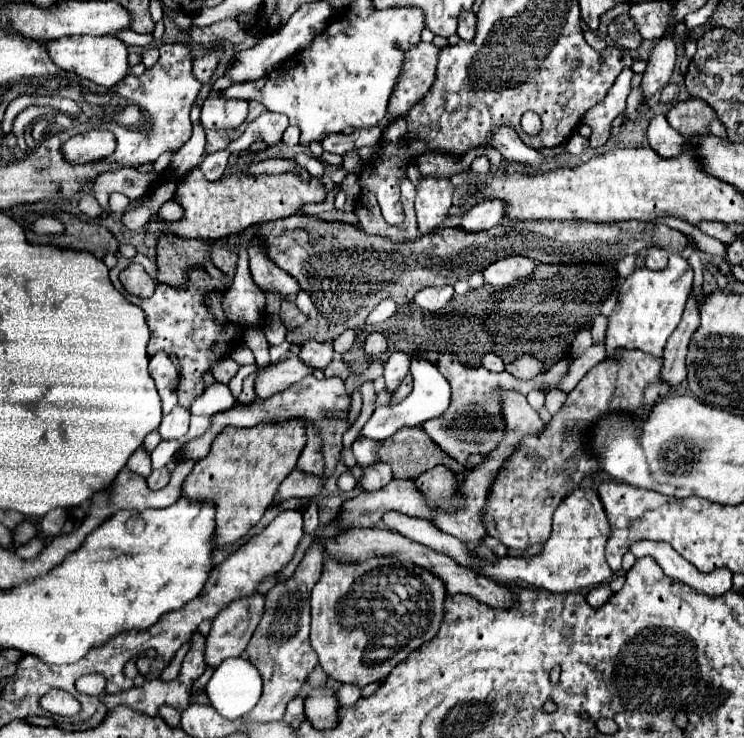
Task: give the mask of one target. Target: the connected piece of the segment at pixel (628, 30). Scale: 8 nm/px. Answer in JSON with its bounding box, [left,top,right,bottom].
[607,15,641,49]

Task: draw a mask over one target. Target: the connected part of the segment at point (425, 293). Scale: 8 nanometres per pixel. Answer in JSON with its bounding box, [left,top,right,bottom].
[413,285,454,311]

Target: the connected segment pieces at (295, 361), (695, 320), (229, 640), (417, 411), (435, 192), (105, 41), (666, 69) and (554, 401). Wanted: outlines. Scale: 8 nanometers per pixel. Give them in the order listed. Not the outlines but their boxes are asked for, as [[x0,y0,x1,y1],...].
[[255,355,323,397],[661,293,699,385],[205,593,265,667],[361,357,451,439],[415,177,453,235],[43,35,129,87],[641,33,675,101],[549,389,567,415]]

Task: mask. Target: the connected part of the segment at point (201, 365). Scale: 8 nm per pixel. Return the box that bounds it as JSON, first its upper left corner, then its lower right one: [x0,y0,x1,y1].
[111,257,243,409]

